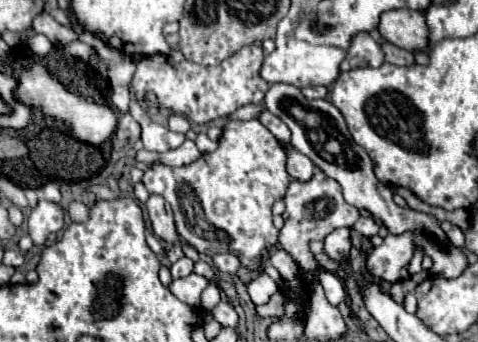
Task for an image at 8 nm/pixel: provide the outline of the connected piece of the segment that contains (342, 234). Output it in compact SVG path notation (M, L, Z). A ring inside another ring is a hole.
M337 229L325 237L325 253L337 261L337 251L351 251L349 229Z

